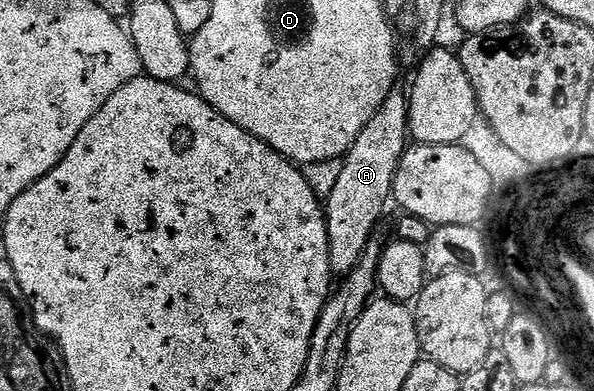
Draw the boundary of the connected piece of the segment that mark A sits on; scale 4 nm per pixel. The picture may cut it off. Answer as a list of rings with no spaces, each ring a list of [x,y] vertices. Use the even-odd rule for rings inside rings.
[[[395,89],[379,105],[375,117],[363,125],[359,137],[355,137],[355,145],[342,158],[342,168],[340,170],[339,181],[330,191],[323,203],[325,220],[327,221],[327,237],[329,238],[329,256],[331,257],[331,269],[334,276],[344,277],[363,257],[367,245],[374,238],[373,230],[377,227],[377,222],[381,219],[381,214],[385,211],[385,206],[390,206],[393,194],[393,182],[395,173],[399,169],[399,161],[405,156],[407,144],[410,142],[409,134],[409,97],[401,89]]]

